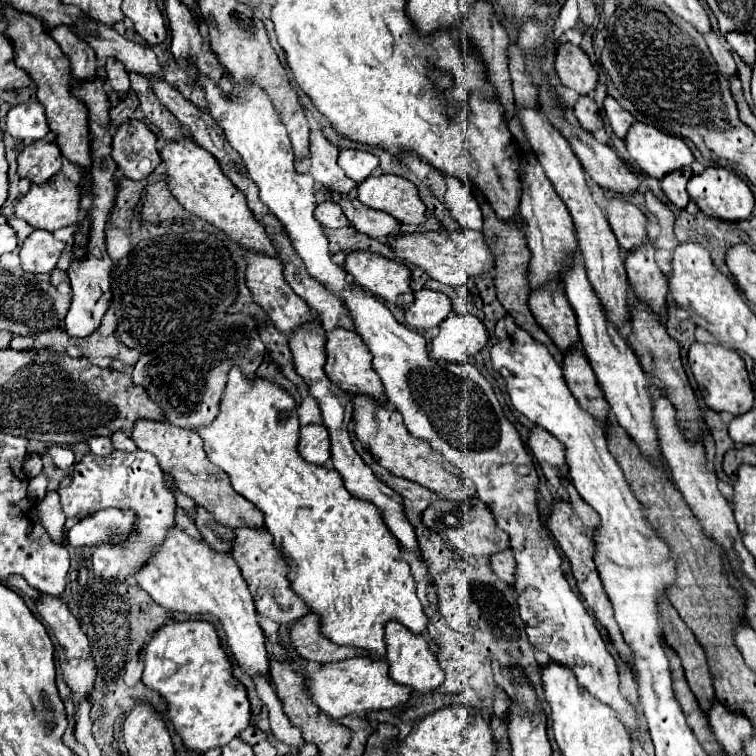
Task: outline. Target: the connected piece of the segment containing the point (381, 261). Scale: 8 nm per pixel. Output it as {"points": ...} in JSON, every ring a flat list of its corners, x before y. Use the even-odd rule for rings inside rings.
{"points":[[350,252,344,268,362,288,386,302,398,306,410,306,414,302,414,292,410,288,412,274,402,262,394,262,372,252]]}

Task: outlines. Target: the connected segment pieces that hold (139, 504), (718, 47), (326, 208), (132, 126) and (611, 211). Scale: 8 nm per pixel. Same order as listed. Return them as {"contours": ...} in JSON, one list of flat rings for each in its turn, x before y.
{"contours":[[[114,450,114,454,106,458,86,454,74,466,72,482,66,488,60,488,58,494,60,494,62,510,68,518,84,516,88,512,96,512,102,508,132,508,136,512,138,524,130,540,118,546,100,544,94,548,92,568,98,576,106,580,132,576,132,572,136,572,136,568,140,568,140,564,148,560,152,548,164,540,164,536,168,534,168,528,174,524,176,500,164,484,164,474,156,458,144,450,136,450,132,454]],[[708,32,708,34,704,34,704,38,708,42,708,48,710,48,710,52,712,52,712,56,714,56,720,72,724,72,726,78,732,76,732,74,736,74,736,62,732,58,730,50,716,38,716,34,714,32]],[[326,200,326,202,318,204,316,210,314,210,314,216,316,216,316,220,318,220,324,228,350,226,350,222,348,222,348,218,344,216,342,208,340,208,336,202,332,202,332,200]],[[138,120,118,126,112,140,112,158,126,178,144,180,160,164,156,134]],[[616,198,608,202,606,210,608,210,610,228,620,248,624,248,626,252,632,252,644,244,644,240,648,238,648,230,646,230,648,220,638,206,634,206,628,200]]]}

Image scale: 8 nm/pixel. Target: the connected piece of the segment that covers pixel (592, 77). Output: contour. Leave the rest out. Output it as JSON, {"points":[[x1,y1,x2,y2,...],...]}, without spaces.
{"points":[[566,42,556,56,556,74,562,86,572,88,580,96,590,94,598,84,598,72,582,48]]}

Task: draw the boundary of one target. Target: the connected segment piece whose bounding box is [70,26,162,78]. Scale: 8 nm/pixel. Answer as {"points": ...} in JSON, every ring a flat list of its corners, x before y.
{"points":[[102,26,100,28,100,36,84,36,80,34,80,30,76,28,70,28,76,36,84,38,84,40,90,40,96,54,98,54,98,60,106,60,110,56,118,58,120,62,124,62,126,70,128,72,138,72,142,76,160,76,162,78,162,68,160,68,160,62,154,54,152,48,146,48,142,44,136,44,136,42,130,42,126,38,122,38,116,30,108,28,108,26]]}

